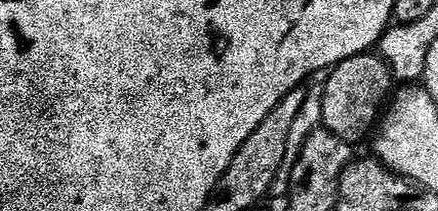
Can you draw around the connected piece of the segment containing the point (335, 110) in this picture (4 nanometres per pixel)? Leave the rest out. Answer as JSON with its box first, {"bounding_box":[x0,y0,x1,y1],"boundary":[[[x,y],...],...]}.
{"bounding_box":[321,52,392,144],"boundary":[[[367,52],[344,60],[333,67],[325,78],[321,125],[336,136],[340,136],[340,140],[351,144],[359,144],[358,142],[364,141],[366,137],[369,139],[372,131],[379,125],[384,107],[392,94],[392,75],[389,66],[377,53]]]}

